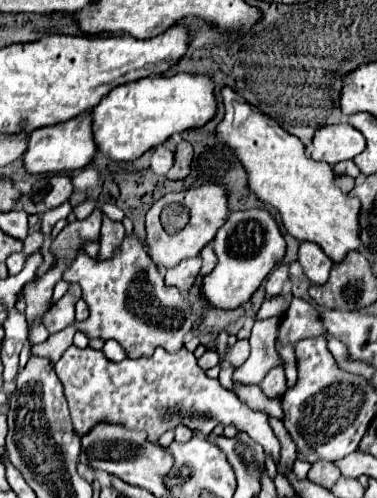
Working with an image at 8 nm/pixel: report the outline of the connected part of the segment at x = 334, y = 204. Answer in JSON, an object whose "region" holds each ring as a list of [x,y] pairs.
{"region":[[[224,86],[222,94],[226,112],[216,126],[216,140],[224,142],[238,156],[248,174],[248,188],[258,196],[258,200],[280,214],[284,228],[294,238],[316,242],[334,262],[342,262],[350,250],[358,250],[360,238],[356,214],[360,204],[346,196],[354,186],[354,178],[334,174],[334,168],[326,162],[310,160],[302,140],[286,132],[266,114],[254,114],[240,128],[234,128],[232,100],[238,100],[238,94],[230,86]]]}

